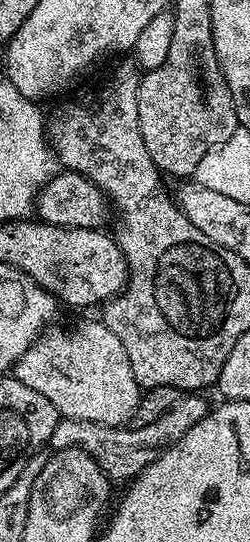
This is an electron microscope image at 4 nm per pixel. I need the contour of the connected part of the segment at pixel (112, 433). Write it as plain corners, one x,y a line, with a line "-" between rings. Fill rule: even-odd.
202,395
179,396
176,407
164,411
164,415
150,419
147,425
131,427
115,427
113,425
97,425
91,421
77,421
76,419
59,419
56,423
56,431
52,431
48,445
51,450
72,449
81,447
90,452
98,460
98,465
111,482
129,482
137,477
144,467
148,467
170,445
174,445
200,419
204,419
210,412
211,402
206,402

